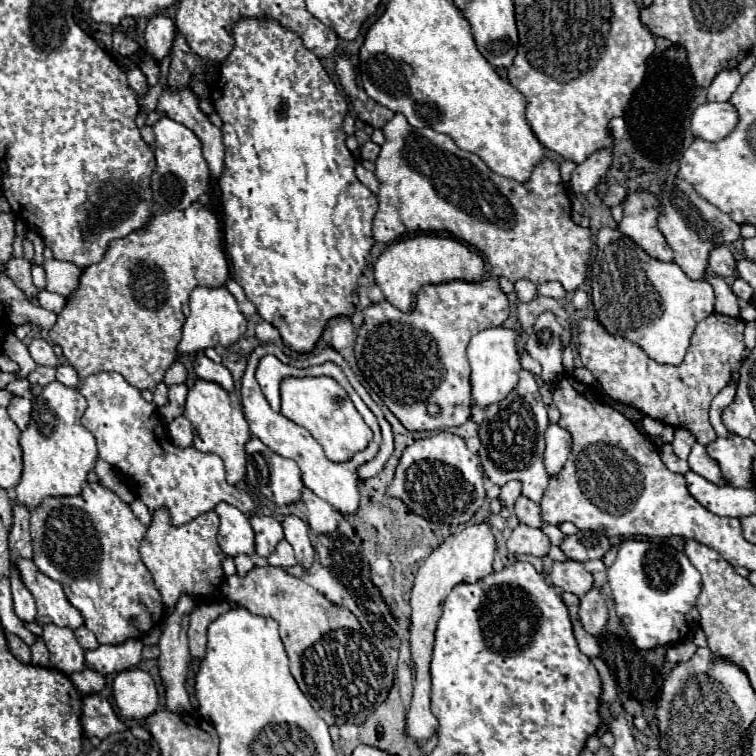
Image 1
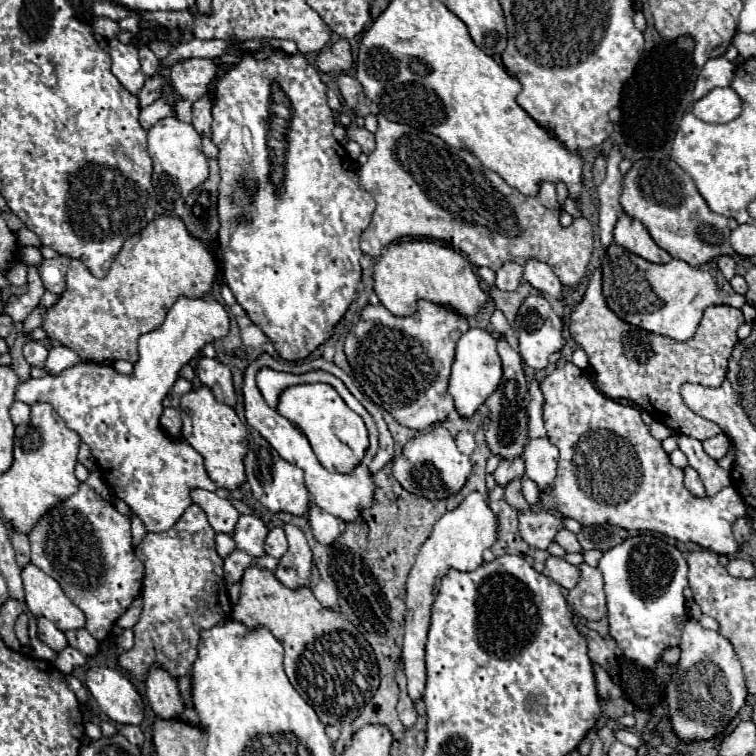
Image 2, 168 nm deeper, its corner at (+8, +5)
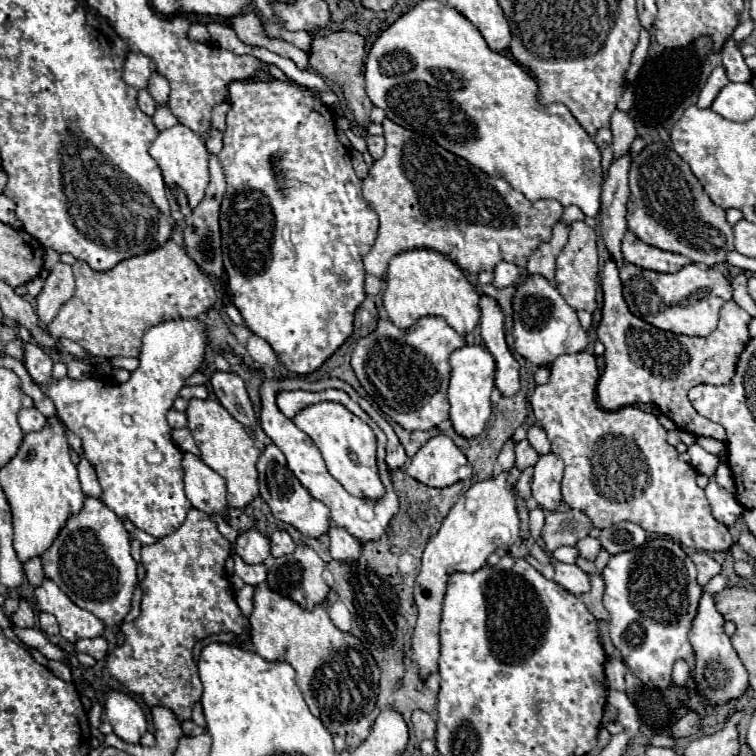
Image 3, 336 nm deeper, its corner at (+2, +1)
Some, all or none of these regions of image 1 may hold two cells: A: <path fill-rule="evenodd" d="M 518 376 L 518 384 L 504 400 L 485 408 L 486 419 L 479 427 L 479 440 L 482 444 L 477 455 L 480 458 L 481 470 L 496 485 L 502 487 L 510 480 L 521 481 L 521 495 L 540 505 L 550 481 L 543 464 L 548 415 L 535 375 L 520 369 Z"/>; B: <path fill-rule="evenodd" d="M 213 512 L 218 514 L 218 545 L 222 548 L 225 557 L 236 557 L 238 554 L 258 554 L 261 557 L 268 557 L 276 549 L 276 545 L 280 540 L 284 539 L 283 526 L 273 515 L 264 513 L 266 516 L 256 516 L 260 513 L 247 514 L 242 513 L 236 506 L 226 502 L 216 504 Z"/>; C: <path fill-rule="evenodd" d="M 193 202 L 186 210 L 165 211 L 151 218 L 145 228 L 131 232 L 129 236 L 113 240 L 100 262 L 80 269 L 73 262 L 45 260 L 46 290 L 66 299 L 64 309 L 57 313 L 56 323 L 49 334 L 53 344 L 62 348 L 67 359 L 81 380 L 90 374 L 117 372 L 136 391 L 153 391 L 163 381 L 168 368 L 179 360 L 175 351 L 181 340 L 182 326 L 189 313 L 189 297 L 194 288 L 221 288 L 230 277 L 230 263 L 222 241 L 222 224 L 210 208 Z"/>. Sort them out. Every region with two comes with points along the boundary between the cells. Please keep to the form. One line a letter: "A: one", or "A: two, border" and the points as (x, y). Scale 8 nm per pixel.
A: one
B: two, border (249, 516), (249, 524), (254, 535), (255, 552)
C: two, border (82, 269), (78, 285), (66, 299)

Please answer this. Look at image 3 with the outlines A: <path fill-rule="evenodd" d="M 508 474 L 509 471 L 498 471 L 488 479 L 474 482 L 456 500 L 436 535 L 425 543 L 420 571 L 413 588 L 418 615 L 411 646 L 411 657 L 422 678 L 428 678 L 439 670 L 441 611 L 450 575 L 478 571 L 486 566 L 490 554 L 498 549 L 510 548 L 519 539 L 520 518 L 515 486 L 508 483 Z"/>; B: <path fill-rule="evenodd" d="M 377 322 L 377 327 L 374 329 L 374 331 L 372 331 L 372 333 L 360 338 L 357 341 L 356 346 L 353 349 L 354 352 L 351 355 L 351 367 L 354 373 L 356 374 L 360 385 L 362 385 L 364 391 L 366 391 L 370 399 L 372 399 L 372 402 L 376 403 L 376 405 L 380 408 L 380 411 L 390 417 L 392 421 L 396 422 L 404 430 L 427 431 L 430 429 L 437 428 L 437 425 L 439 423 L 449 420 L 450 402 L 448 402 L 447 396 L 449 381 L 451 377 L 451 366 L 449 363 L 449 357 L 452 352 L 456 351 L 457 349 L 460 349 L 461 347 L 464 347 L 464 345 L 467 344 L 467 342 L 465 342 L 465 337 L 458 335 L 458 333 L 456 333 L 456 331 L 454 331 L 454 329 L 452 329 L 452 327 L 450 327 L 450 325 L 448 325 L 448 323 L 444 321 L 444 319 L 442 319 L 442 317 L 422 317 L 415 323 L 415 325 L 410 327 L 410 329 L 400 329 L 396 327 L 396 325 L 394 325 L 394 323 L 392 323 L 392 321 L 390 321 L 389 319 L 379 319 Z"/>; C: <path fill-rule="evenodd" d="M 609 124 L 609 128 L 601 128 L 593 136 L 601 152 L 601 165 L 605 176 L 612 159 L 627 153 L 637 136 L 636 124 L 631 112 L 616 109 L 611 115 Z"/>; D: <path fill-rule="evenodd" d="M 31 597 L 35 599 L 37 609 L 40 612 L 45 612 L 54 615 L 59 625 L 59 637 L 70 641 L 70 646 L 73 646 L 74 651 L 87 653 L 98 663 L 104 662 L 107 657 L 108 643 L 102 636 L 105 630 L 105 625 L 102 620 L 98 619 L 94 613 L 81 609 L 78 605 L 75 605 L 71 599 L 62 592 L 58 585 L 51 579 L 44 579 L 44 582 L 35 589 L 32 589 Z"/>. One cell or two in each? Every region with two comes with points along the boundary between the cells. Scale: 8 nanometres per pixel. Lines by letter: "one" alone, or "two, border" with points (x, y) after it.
A: one
B: one
C: two, border (609, 127), (612, 142), (614, 156)
D: two, border (101, 636), (80, 638), (73, 646)

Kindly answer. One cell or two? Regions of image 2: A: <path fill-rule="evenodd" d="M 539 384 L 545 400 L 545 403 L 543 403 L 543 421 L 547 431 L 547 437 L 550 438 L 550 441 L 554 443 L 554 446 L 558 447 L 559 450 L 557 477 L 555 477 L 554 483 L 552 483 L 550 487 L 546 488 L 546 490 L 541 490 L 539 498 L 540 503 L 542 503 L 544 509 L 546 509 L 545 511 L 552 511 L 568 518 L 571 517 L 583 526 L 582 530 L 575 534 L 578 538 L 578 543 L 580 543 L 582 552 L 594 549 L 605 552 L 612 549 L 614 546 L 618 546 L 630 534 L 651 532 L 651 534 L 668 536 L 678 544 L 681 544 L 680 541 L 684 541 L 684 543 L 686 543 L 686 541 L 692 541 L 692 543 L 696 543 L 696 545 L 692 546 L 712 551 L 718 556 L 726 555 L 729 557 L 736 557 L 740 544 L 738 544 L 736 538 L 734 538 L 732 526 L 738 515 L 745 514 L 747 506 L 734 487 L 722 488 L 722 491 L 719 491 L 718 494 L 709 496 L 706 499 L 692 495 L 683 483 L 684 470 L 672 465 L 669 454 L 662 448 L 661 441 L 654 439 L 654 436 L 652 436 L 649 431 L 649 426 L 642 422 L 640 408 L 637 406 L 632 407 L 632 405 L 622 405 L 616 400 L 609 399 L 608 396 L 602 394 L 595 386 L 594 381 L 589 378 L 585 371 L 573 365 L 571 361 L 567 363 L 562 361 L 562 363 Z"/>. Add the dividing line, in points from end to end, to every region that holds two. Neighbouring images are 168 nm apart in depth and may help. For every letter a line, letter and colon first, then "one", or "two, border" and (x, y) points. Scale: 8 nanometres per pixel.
A: two, border (583, 526), (608, 523), (620, 526), (630, 533)

